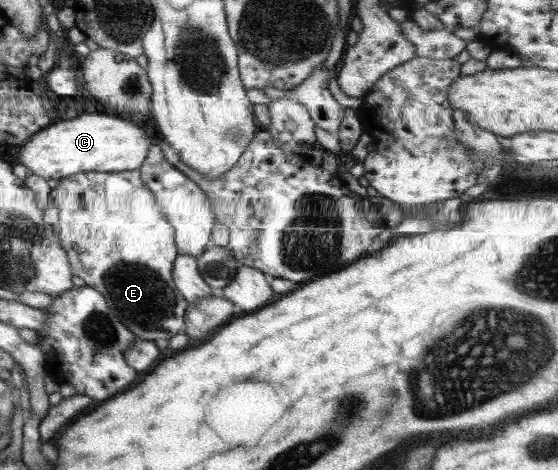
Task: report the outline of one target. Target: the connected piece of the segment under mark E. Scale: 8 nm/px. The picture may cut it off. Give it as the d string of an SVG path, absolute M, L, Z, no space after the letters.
M140 170L125 172L81 172L61 179L51 196L59 207L57 236L67 252L73 276L84 280L85 286L95 288L106 298L123 324L139 339L156 341L170 339L185 328L188 302L173 281L173 265L178 250L175 232L165 218L157 197L143 182Z

